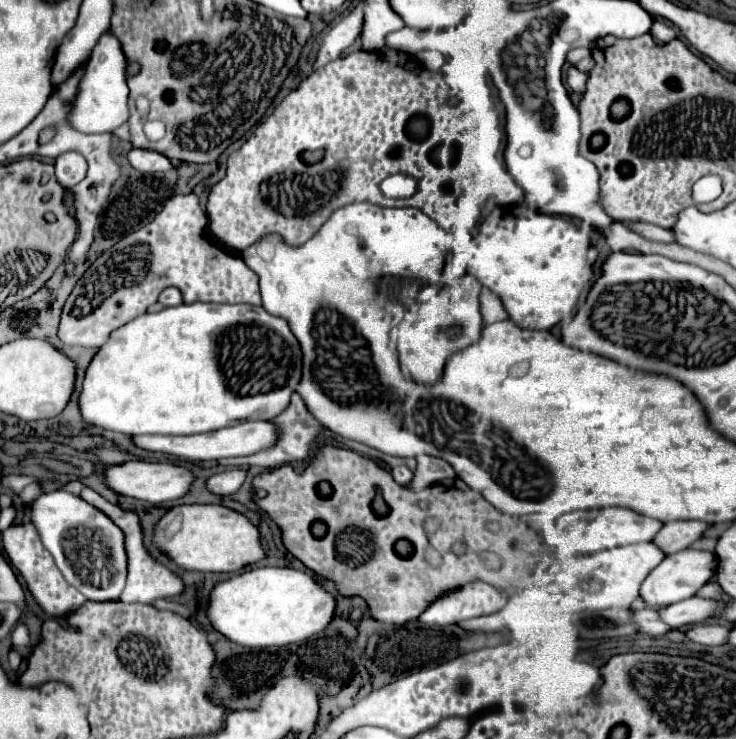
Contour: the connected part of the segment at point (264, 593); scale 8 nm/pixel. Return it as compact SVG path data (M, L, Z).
M257 567L217 583L209 597L205 615L213 631L235 645L251 649L283 647L323 631L333 619L335 599L309 575L287 567Z

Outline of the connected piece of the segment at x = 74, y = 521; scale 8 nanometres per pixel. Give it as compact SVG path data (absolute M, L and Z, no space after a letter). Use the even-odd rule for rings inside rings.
M65 491L45 493L39 499L35 499L29 509L31 509L31 523L35 525L41 543L53 555L67 583L79 589L89 601L119 599L119 593L123 591L127 577L127 555L123 547L121 529L117 525L111 525L111 521L107 521L103 513L97 513L93 505L87 505L77 495ZM79 529L81 529L81 541L79 541Z

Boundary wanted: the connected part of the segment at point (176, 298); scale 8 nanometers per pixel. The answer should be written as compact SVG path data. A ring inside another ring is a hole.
M165 289L165 291L161 293L161 305L173 307L173 305L181 305L181 303L183 303L183 299L181 299L179 289Z

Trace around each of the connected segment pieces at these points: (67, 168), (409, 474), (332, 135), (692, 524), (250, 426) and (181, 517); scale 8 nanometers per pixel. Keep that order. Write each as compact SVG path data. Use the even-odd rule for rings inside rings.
M63 153L55 161L55 177L61 187L69 189L77 185L87 173L87 161L79 153Z
M405 465L395 467L395 469L391 471L391 475L393 475L393 479L395 479L399 485L407 485L407 483L413 479L413 471L411 471L411 469L407 469Z
M357 51L351 53L343 59L331 61L321 69L315 69L307 79L303 79L299 83L299 87L295 91L291 91L275 109L271 115L267 115L251 133L251 137L229 155L227 159L227 175L225 179L221 179L217 185L211 187L209 193L209 201L207 201L207 217L211 213L211 223L209 223L209 231L215 239L219 239L223 245L227 245L231 251L243 253L247 247L255 245L259 239L263 239L265 235L277 233L283 237L283 241L287 245L303 245L303 241L309 241L317 229L331 217L331 213L339 207L345 207L349 203L357 203L357 201L371 201L377 203L381 207L417 207L423 213L427 213L433 221L437 221L443 229L451 229L457 223L457 217L461 213L461 219L465 217L465 221L469 221L469 227L475 229L477 219L481 217L481 209L487 203L487 199L495 197L495 201L499 205L509 205L509 203L521 203L523 201L523 191L515 185L513 177L507 173L505 169L505 161L503 157L499 159L499 117L491 99L491 89L489 89L489 81L487 81L487 73L473 79L473 85L469 91L461 91L459 87L451 87L447 85L445 77L441 73L433 73L429 69L425 69L421 63L411 63L411 59L401 59L395 61L389 53L369 53L369 51ZM323 149L323 157L319 161L309 163L303 155L307 151L319 151ZM395 173L403 173L409 175L417 181L417 193L409 199L387 199L381 189L379 183Z
M673 521L665 523L653 541L665 555L673 555L697 541L705 529L701 521Z
M249 421L249 423L237 423L233 427L189 435L189 437L173 437L173 435L137 435L133 437L133 443L145 451L159 451L173 457L179 457L183 461L217 461L221 457L241 457L257 453L259 449L267 449L275 443L275 427L267 421Z
M177 505L167 511L153 531L153 543L183 571L231 573L265 557L259 531L243 515L223 505Z

